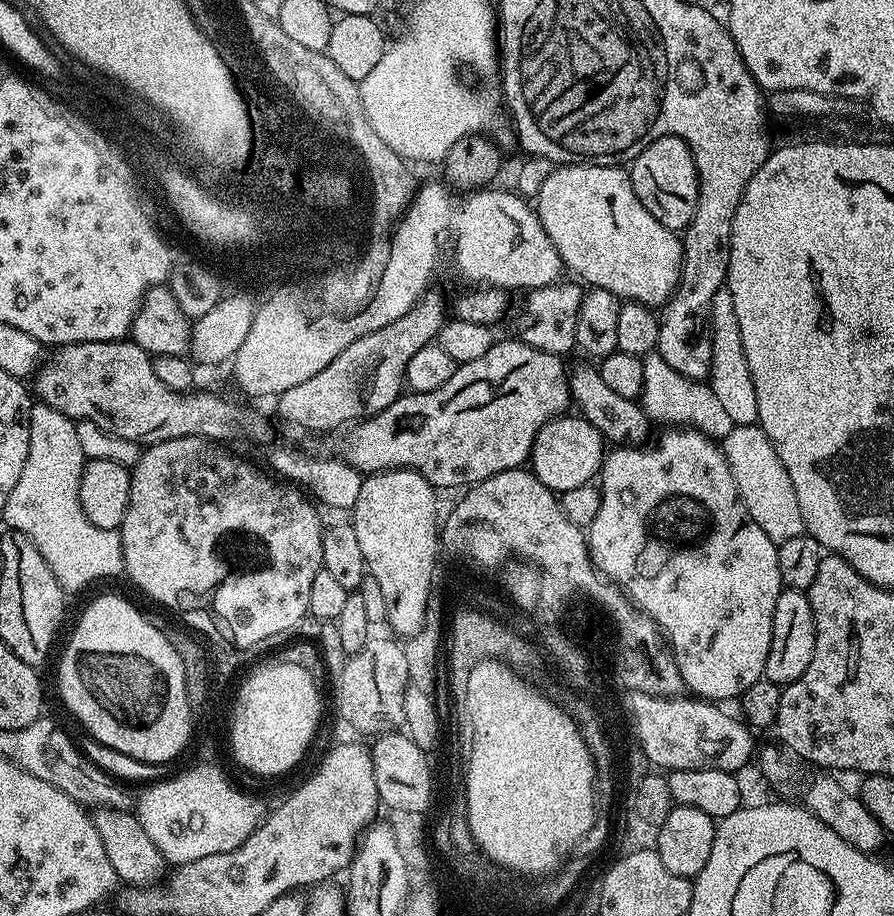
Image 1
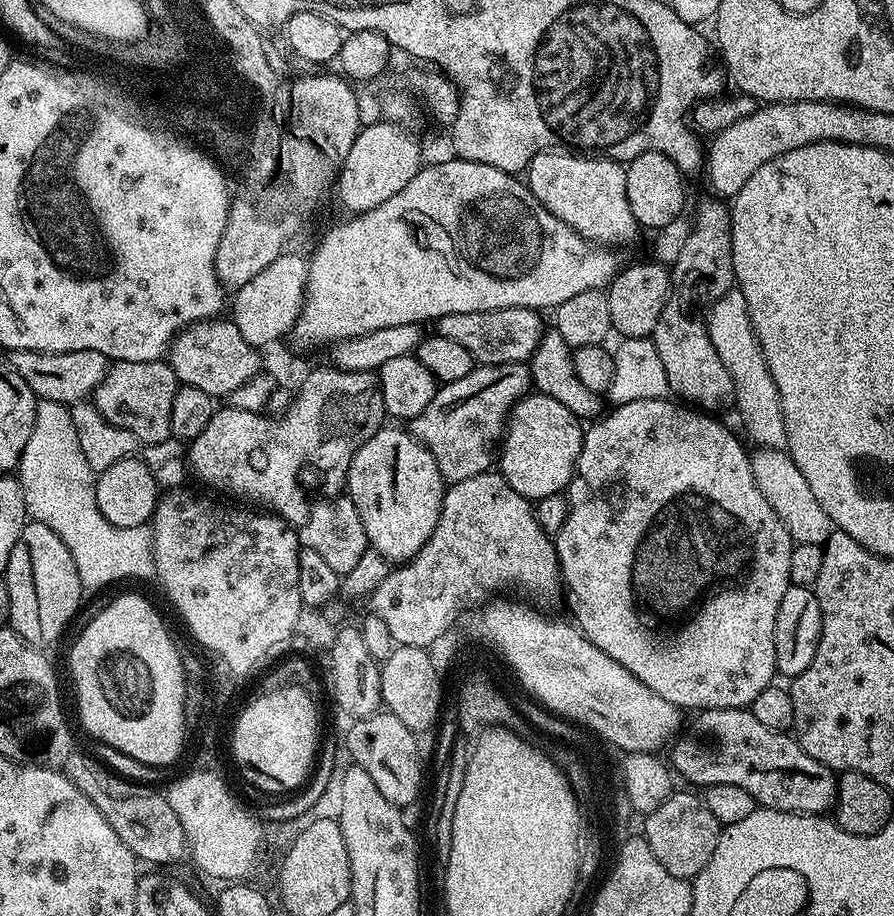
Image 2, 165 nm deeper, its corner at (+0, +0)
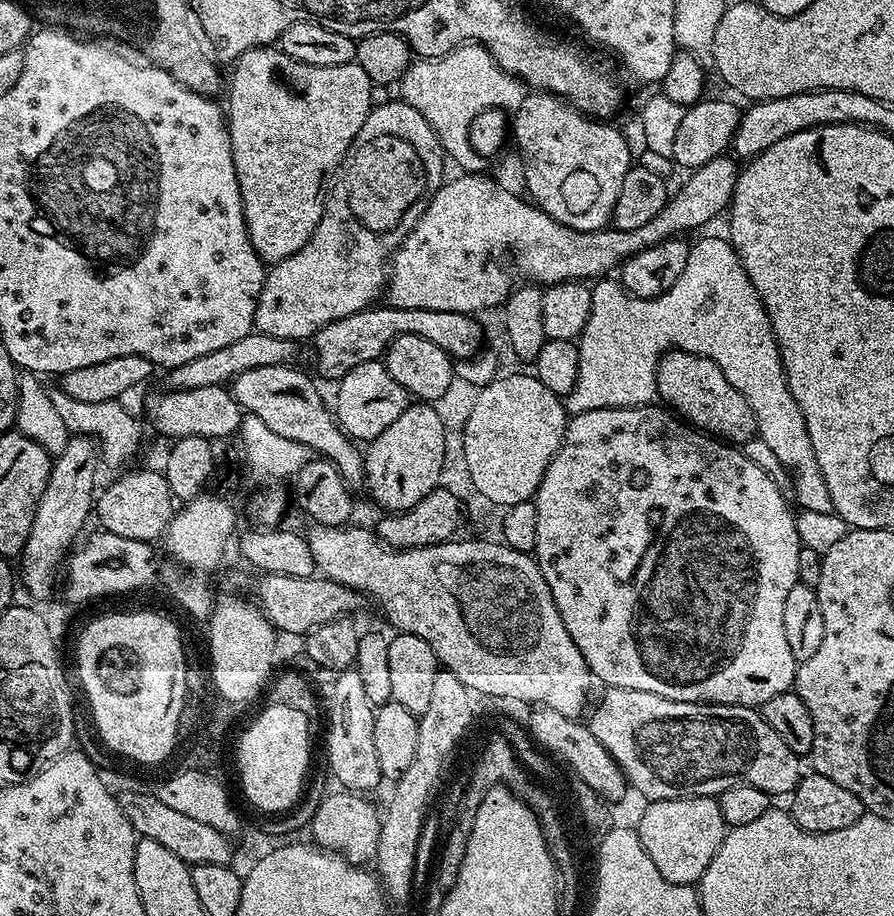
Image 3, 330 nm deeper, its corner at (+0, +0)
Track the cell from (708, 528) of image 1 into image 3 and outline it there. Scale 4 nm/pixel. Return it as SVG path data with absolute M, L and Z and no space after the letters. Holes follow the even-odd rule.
M641 406L639 408L599 408L598 410L586 410L575 413L569 419L568 428L564 432L564 440L560 443L560 449L554 454L542 482L538 486L534 503L538 510L538 542L534 559L542 570L542 578L546 578L546 586L550 586L550 594L554 598L554 606L558 606L558 614L562 614L562 622L566 626L566 634L574 638L574 646L582 654L586 666L591 670L593 677L600 680L608 688L629 688L630 690L642 690L650 694L658 694L662 698L670 698L678 702L690 702L691 704L741 704L747 708L756 708L765 704L774 694L782 694L789 691L796 683L796 669L798 662L794 654L790 654L790 642L786 642L786 626L782 622L782 606L786 602L786 594L794 590L798 583L798 554L802 547L795 528L796 517L793 510L788 509L780 488L751 460L743 456L739 447L733 446L699 428L693 428L681 417L673 414L667 407Z

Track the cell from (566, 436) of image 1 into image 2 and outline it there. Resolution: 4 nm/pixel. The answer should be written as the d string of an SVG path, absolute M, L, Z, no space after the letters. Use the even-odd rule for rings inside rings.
M539 394L523 396L506 420L506 431L498 449L498 471L527 500L535 502L550 494L561 494L576 472L583 441L581 421L562 402Z

